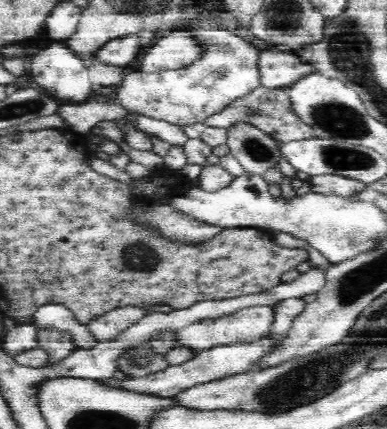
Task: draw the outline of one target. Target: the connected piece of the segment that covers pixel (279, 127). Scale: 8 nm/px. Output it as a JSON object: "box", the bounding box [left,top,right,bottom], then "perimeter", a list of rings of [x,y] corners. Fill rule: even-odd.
{"box":[206,85,314,143],"perimeter":[[[262,85],[244,100],[233,102],[224,112],[208,120],[206,125],[228,128],[232,122],[238,122],[239,119],[254,123],[254,126],[266,131],[272,138],[281,143],[305,141],[314,137],[312,128],[302,123],[290,109],[290,99],[288,99],[285,89],[271,89]]]}

